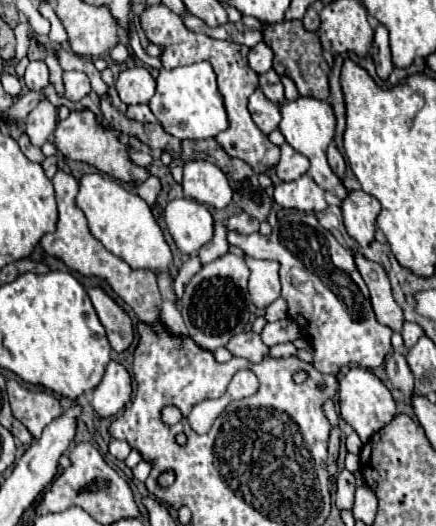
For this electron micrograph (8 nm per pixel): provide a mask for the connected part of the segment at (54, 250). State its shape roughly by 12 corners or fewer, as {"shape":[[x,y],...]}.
{"shape":[[53,178],[59,220],[47,254],[101,278],[143,322],[161,296],[153,270],[131,268],[91,236],[75,204],[77,180]]}

